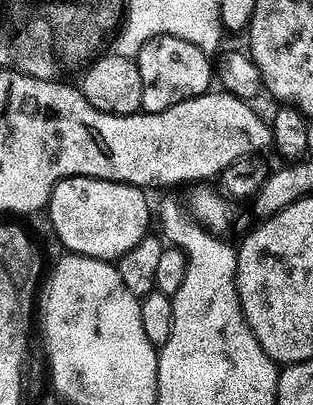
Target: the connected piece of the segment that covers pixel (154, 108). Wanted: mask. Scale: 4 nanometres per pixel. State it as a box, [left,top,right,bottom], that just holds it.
[135,35,215,113]

